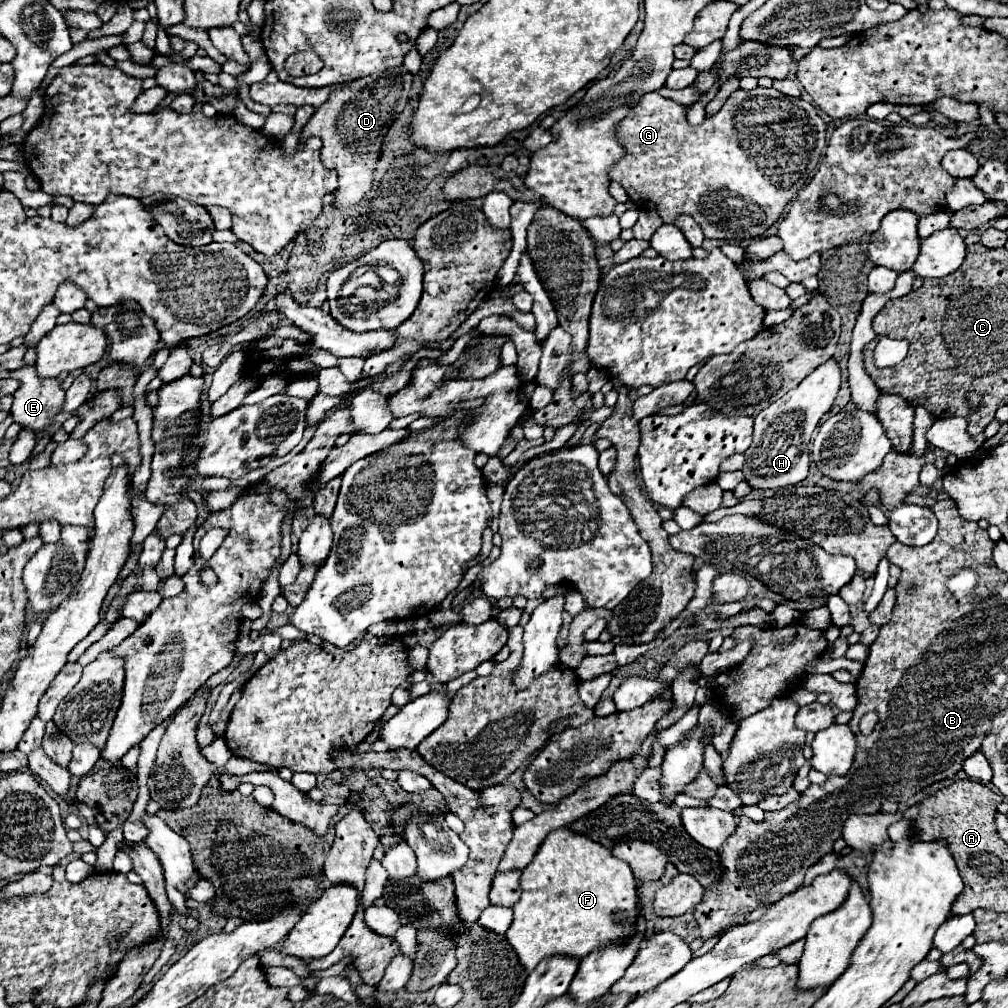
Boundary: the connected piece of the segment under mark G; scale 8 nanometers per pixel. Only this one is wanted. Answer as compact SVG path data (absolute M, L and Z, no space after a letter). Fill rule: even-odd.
M755 87L753 91L737 89L725 101L719 113L707 117L697 127L685 119L685 107L659 95L657 91L651 91L645 93L635 107L631 107L619 125L621 143L627 155L611 167L609 177L625 187L629 199L639 209L655 209L663 223L675 223L679 215L687 213L693 215L709 239L759 237L783 213L785 205L795 197L795 193L811 181L827 147L825 131L827 125L811 103L781 95L773 87ZM779 151L783 151L783 159L773 159L773 155Z

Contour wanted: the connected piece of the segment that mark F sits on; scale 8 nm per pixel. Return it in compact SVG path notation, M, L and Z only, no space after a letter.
M569 829L551 831L535 853L533 861L523 869L521 875L521 899L513 907L515 917L511 927L507 929L507 941L515 949L521 965L531 973L539 961L565 955L575 957L577 961L585 959L593 949L603 947L607 943L623 943L629 941L635 933L639 919L639 895L637 881L627 863L615 859L607 847L593 843L587 837L581 837Z

